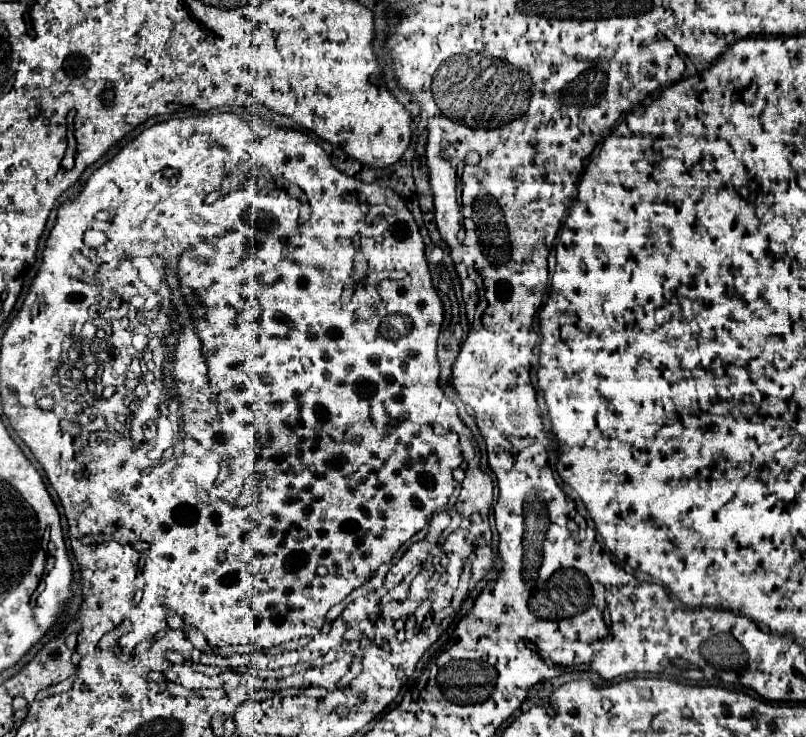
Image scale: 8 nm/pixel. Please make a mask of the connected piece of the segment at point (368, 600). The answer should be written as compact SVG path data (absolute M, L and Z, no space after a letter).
M370 592L353 601L340 615L347 625L359 625L367 621L369 615L379 611L380 597L375 592Z

